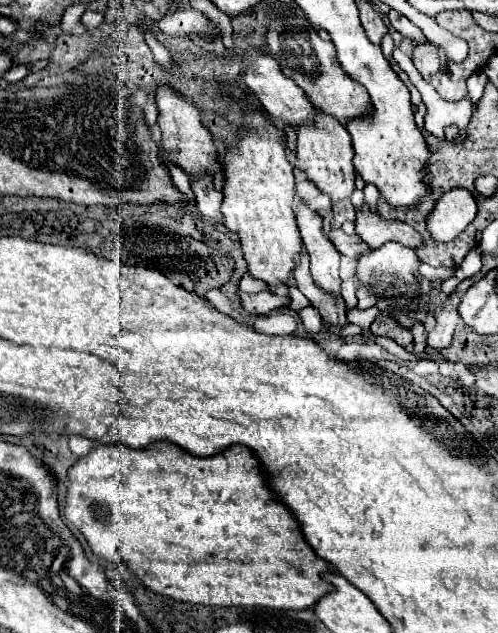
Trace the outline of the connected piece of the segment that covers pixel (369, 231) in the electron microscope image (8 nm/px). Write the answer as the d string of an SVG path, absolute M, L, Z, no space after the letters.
M366 203L360 211L356 211L356 233L370 249L378 249L386 241L396 241L410 249L420 249L424 245L422 235L416 233L410 225L402 221L386 221L372 213Z

